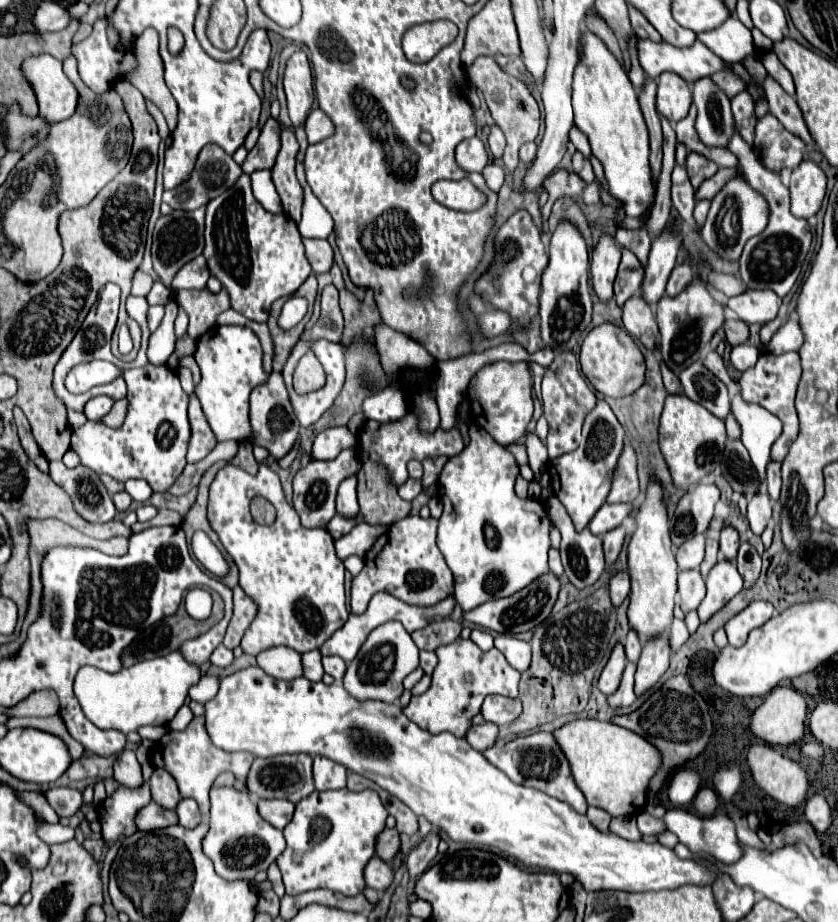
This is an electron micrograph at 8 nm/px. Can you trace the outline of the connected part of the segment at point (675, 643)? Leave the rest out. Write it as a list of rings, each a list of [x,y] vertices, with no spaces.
[[[675,618],[673,624],[671,624],[671,630],[669,630],[669,644],[671,644],[671,650],[677,652],[677,650],[685,644],[687,638],[689,638],[689,632],[687,632],[687,628],[685,628],[685,622]]]

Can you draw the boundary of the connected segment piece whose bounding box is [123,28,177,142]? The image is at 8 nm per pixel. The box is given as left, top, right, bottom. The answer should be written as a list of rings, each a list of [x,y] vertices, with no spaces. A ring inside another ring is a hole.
[[[153,28],[145,30],[145,32],[135,40],[135,44],[133,44],[133,56],[135,56],[135,60],[137,60],[137,64],[135,64],[135,68],[133,68],[129,74],[125,74],[123,78],[125,78],[129,84],[137,86],[137,90],[145,96],[145,100],[151,100],[151,102],[153,102],[153,104],[147,102],[147,110],[149,110],[149,114],[153,116],[153,120],[157,122],[157,126],[159,126],[159,136],[161,136],[161,140],[167,142],[167,138],[171,136],[171,134],[169,134],[169,128],[171,128],[171,132],[173,132],[173,128],[177,125],[177,103],[173,100],[173,96],[171,96],[171,92],[167,90],[165,80],[163,80],[163,60],[161,60],[161,56],[159,56],[159,38],[157,38],[157,32],[155,32]]]

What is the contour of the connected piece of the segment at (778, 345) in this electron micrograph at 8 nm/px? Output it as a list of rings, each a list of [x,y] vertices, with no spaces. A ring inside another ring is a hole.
[[[787,320],[767,344],[767,352],[781,356],[785,352],[797,352],[801,344],[803,344],[803,334],[801,334],[799,324],[795,320]]]

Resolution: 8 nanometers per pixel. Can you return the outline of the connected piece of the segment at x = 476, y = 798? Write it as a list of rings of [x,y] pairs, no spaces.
[[[259,666],[237,670],[235,674],[221,680],[217,696],[205,704],[205,730],[209,732],[213,744],[225,752],[245,750],[257,758],[305,752],[345,764],[351,772],[377,782],[383,790],[397,796],[417,816],[425,816],[453,842],[515,858],[527,868],[541,868],[551,874],[571,874],[587,892],[671,890],[683,884],[705,886],[713,884],[715,880],[709,868],[695,864],[693,860],[677,858],[671,848],[659,842],[631,842],[609,830],[599,832],[593,828],[585,814],[569,808],[569,804],[563,804],[561,800],[551,798],[535,788],[525,788],[511,782],[499,768],[489,764],[481,752],[473,750],[467,740],[449,732],[433,736],[405,718],[399,704],[377,700],[359,702],[349,696],[341,684],[327,686],[323,682],[311,682],[303,676],[297,680],[277,680],[265,674]]]

